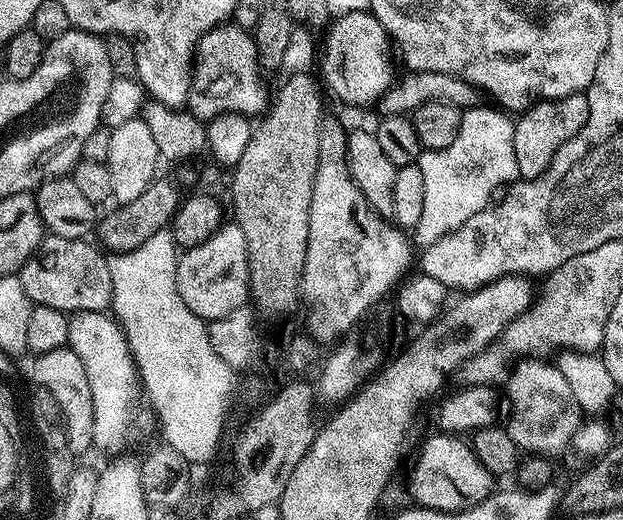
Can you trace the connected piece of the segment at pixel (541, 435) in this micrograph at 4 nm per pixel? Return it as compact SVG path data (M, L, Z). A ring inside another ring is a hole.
M524 357L508 373L507 396L512 413L508 422L505 422L505 429L522 453L536 454L542 458L561 456L568 450L572 440L574 443L582 427L583 413L566 395L565 379L558 375L556 367L549 365L548 368L537 360L540 359Z

